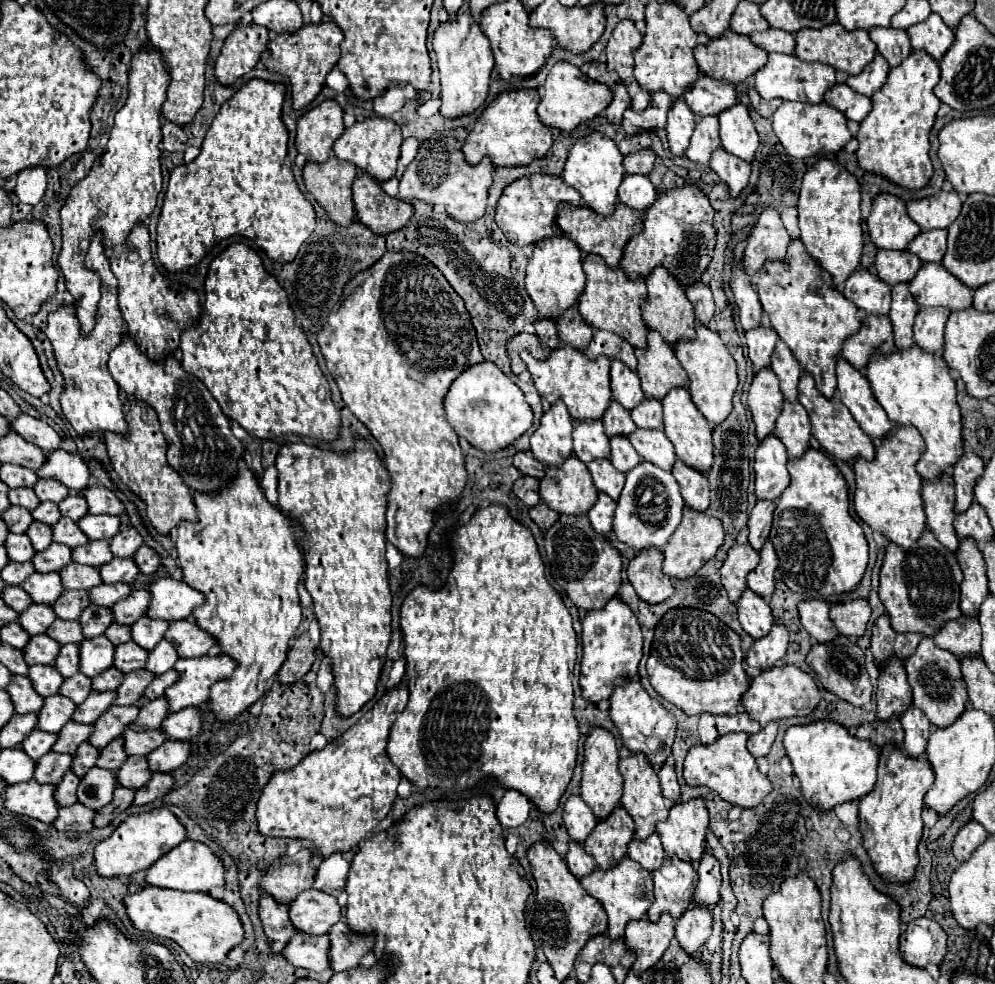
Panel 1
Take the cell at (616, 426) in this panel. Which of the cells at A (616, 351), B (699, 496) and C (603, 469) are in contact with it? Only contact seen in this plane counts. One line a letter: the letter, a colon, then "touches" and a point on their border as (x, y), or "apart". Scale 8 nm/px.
A: apart
B: apart
C: apart

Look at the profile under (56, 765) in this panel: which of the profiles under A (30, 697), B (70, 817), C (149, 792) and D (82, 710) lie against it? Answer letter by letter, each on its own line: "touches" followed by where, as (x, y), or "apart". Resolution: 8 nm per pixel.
A: apart
B: apart
C: apart
D: apart

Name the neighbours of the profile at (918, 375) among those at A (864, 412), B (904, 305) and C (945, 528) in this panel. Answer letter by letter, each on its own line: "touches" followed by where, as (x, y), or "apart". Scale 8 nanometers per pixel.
A: touches (876, 400)
B: touches (905, 350)
C: touches (935, 479)

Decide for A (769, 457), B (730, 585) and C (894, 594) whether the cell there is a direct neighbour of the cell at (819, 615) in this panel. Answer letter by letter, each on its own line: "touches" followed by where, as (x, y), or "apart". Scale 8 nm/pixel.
A: apart
B: apart
C: apart

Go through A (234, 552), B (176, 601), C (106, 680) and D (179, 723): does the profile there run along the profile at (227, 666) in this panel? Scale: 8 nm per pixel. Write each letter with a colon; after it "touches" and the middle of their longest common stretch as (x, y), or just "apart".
A: touches (222, 678)
B: apart
C: apart
D: touches (184, 708)

